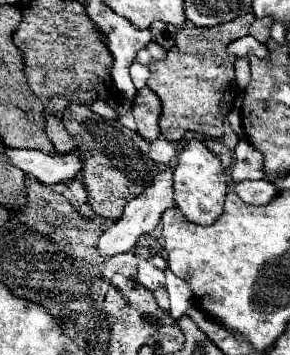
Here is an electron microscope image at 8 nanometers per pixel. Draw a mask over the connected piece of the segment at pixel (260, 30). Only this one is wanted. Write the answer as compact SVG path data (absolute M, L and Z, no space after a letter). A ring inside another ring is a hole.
M268 17L266 19L256 19L254 23L252 23L252 27L250 27L250 35L252 37L256 37L258 41L262 41L262 43L266 43L268 39L270 39L270 29L272 29L272 23L274 21L270 21Z

